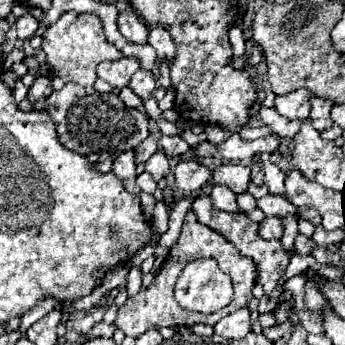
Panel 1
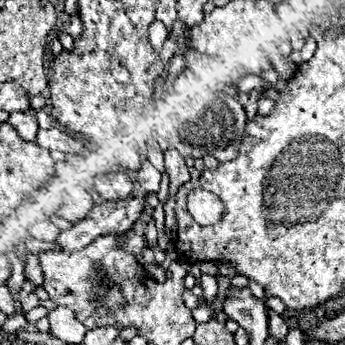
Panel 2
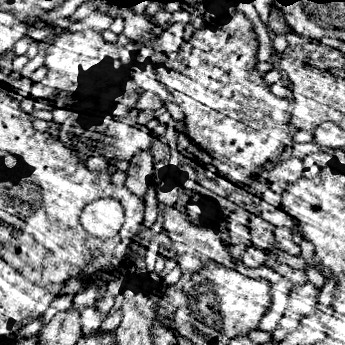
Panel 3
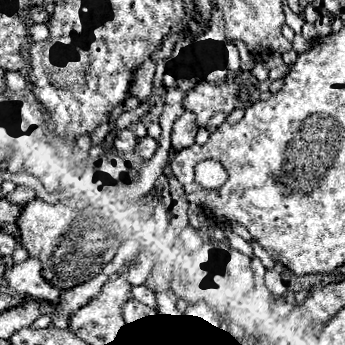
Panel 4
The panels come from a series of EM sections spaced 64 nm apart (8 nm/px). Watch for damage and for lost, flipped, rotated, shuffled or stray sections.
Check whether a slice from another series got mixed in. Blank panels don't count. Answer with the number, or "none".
none

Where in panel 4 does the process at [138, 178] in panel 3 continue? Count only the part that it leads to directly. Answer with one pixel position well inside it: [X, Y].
[183, 133]

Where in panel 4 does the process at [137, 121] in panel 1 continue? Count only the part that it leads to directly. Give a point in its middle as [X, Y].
[205, 98]

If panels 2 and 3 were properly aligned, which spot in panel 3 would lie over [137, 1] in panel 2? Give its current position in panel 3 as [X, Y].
[200, 41]

